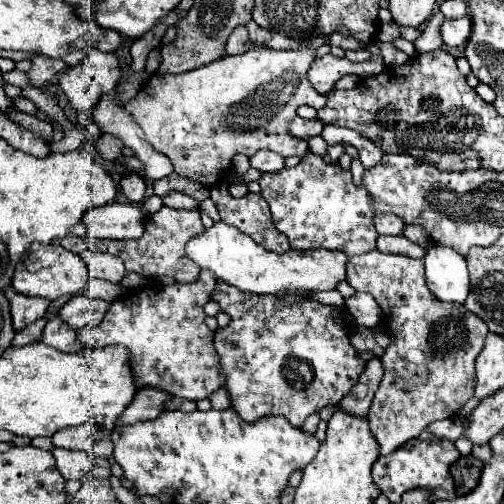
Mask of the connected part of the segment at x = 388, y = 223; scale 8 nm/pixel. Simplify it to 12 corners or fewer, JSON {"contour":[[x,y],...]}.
{"contour":[[376,213],[380,235],[400,235],[404,221],[392,213]]}

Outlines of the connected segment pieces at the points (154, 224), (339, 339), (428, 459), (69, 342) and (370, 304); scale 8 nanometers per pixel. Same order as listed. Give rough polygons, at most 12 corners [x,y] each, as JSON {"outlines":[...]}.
{"outlines":[[[198,208],[146,217],[132,241],[98,239],[142,277],[192,283],[200,267],[184,247],[205,227]],[[224,281],[214,347],[238,415],[300,427],[364,361],[338,307]],[[424,431],[380,455],[374,483],[400,503],[422,487],[454,499],[452,441]],[[58,315],[46,323],[42,343],[64,353],[84,347]],[[370,293],[346,299],[346,311],[362,327],[380,323],[380,307]]]}

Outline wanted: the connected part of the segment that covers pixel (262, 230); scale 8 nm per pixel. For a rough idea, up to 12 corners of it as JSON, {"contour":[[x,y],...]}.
{"contour":[[210,189],[224,223],[274,253],[290,249],[276,231],[262,195]]}

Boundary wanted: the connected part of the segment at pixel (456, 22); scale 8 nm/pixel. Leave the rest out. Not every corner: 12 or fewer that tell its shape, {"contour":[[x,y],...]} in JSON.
{"contour":[[470,17],[446,19],[440,37],[462,47],[470,35]]}

